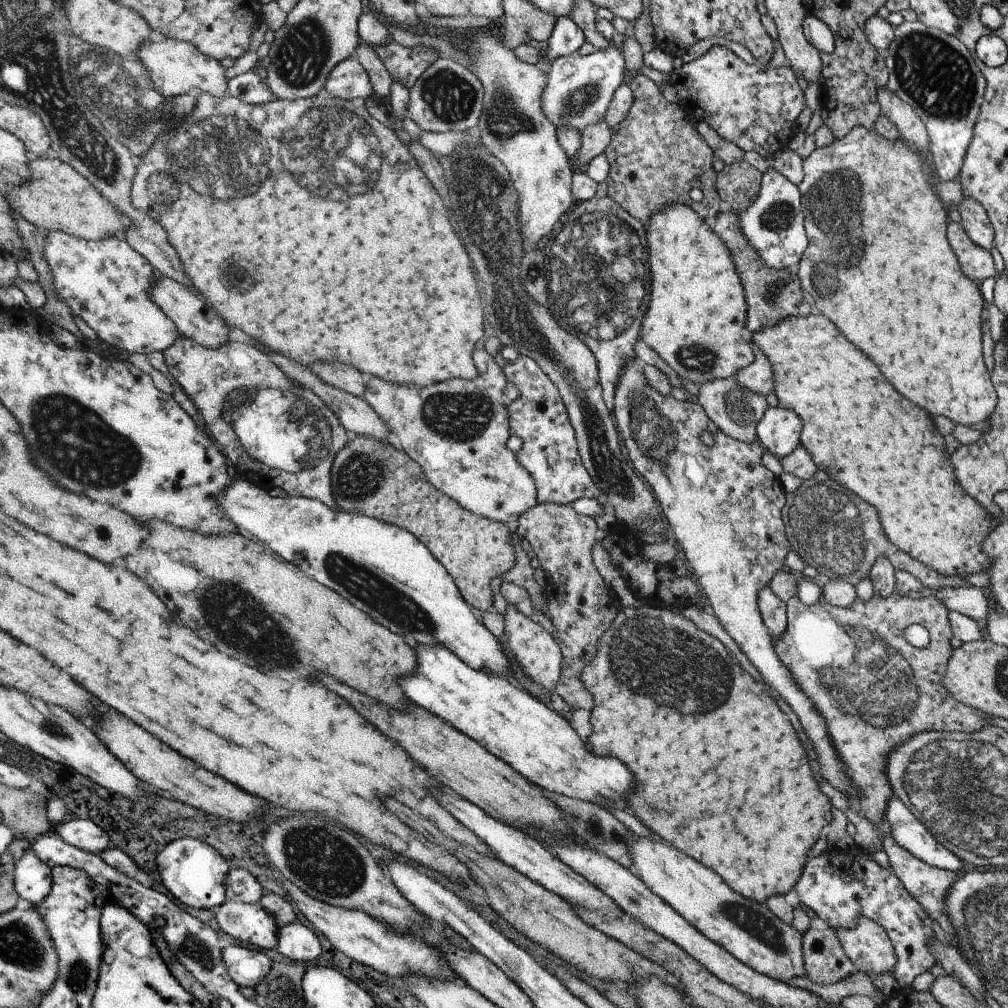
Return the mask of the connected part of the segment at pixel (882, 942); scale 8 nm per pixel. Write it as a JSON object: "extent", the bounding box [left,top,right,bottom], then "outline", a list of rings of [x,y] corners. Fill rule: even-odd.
{"extent":[834,916,897,975],"outline":[[[864,916],[853,929],[834,929],[846,956],[858,971],[870,975],[894,972],[897,954],[887,932]]]}

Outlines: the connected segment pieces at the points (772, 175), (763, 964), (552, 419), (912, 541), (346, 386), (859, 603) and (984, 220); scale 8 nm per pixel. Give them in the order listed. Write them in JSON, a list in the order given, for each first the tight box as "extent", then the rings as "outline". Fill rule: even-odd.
[{"extent":[739,166,808,270],"outline":[[[772,166],[762,175],[761,187],[756,200],[745,210],[739,211],[739,227],[745,234],[747,241],[759,252],[759,256],[771,269],[795,270],[802,253],[807,249],[808,237],[803,223],[802,199],[798,188],[783,174]]]},{"extent":[629,836,805,983],"outline":[[[637,836],[630,843],[629,849],[633,864],[640,870],[644,884],[706,938],[725,948],[756,972],[774,980],[786,983],[792,978],[805,976],[802,933],[796,931],[791,924],[779,920],[765,904],[750,901],[743,894],[732,890],[710,868],[704,868],[700,862],[673,846]]]},{"extent":[503,355,602,505],"outline":[[[519,355],[513,364],[506,364],[503,371],[506,380],[520,390],[520,396],[506,406],[509,431],[522,438],[523,446],[514,454],[535,480],[538,503],[571,505],[584,497],[597,499],[602,491],[582,462],[575,430],[555,384],[533,358],[524,355]]]},{"extent":[751,313,995,577],"outline":[[[810,313],[803,317],[785,318],[776,326],[753,333],[751,342],[763,350],[772,364],[775,376],[774,390],[779,400],[778,406],[793,410],[802,419],[801,445],[811,454],[812,460],[820,470],[827,472],[829,477],[832,476],[832,480],[840,482],[848,490],[854,490],[854,494],[858,494],[862,500],[870,502],[878,510],[882,528],[892,543],[900,550],[907,552],[912,558],[936,569],[936,572],[947,577],[954,575],[966,577],[968,574],[986,572],[987,568],[991,565],[991,560],[988,554],[983,551],[983,540],[995,525],[995,520],[975,498],[966,496],[966,492],[958,486],[958,482],[954,478],[954,466],[952,466],[950,456],[946,452],[946,442],[944,442],[942,434],[936,430],[932,418],[930,418],[930,426],[928,426],[928,414],[926,414],[926,410],[922,410],[920,406],[914,406],[910,400],[902,398],[902,394],[898,394],[894,390],[894,386],[890,386],[890,382],[886,382],[886,378],[882,378],[878,366],[874,366],[874,362],[866,354],[862,354],[862,350],[854,348],[854,344],[850,344],[840,334],[840,330],[836,326],[832,326],[832,321],[822,314],[814,315]]]},{"extent":[312,362,368,397],"outline":[[[314,362],[312,372],[330,386],[362,397],[366,390],[368,376],[356,370],[354,366],[346,366],[340,362]]]},{"extent":[772,590,990,823],"outline":[[[896,590],[887,597],[874,592],[868,601],[857,598],[849,607],[837,607],[824,598],[807,605],[798,595],[786,603],[786,628],[781,638],[772,638],[775,653],[825,718],[833,747],[845,764],[845,774],[859,791],[855,802],[858,812],[871,823],[881,823],[890,799],[895,796],[887,777],[887,760],[895,747],[916,733],[942,730],[975,733],[990,725],[984,711],[957,701],[943,685],[942,679],[954,650],[950,645],[953,632],[946,605],[936,595],[902,595]],[[914,623],[923,625],[929,632],[930,642],[925,648],[917,649],[904,638],[904,629]]]},{"extent":[957,196,994,250],"outline":[[[964,196],[957,210],[961,216],[959,223],[964,227],[970,240],[990,250],[994,240],[994,231],[986,209],[978,201]]]}]

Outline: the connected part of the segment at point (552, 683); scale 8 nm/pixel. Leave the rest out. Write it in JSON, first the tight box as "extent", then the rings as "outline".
{"extent":[504,604,563,691],"outline":[[[509,604],[506,609],[504,641],[508,645],[510,654],[514,654],[514,660],[522,666],[526,676],[530,676],[532,680],[550,691],[555,690],[563,671],[563,654],[560,645],[540,623],[521,613],[513,604]]]}

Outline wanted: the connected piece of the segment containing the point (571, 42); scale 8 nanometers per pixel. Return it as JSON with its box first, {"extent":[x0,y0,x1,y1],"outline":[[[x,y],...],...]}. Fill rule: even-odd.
{"extent":[542,16,587,61],"outline":[[[569,16],[558,17],[549,38],[548,49],[542,52],[542,58],[553,61],[558,57],[570,56],[585,42],[587,40],[582,29]]]}

